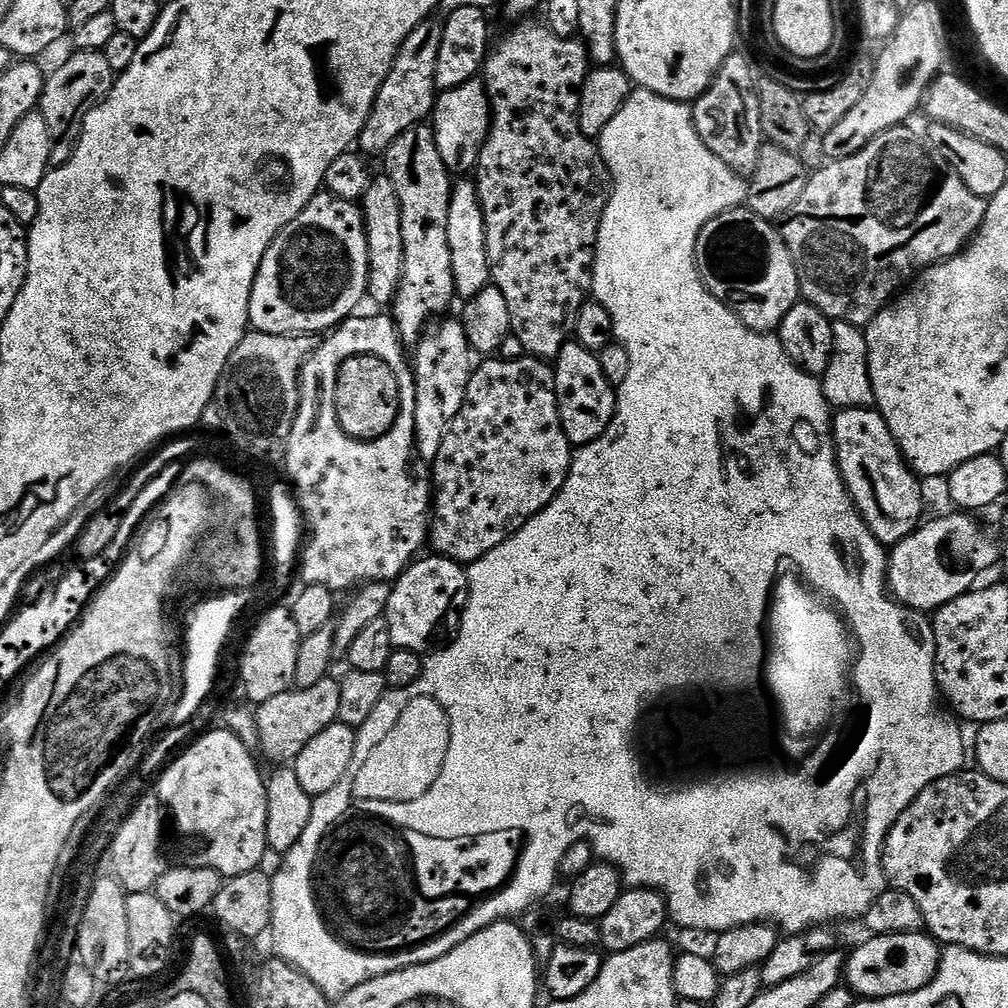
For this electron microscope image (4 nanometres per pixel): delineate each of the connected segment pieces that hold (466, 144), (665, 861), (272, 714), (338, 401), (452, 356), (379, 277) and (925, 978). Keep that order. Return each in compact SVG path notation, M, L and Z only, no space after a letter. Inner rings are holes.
M477 78L457 88L441 91L436 97L436 106L430 117L430 127L438 154L452 174L468 174L473 171L480 157L480 148L492 126L492 111L484 92L483 79Z
M643 90L633 91L628 101L622 106L622 110L618 110L618 114L614 114L610 126L606 126L606 130L602 130L602 134L598 138L598 147L601 161L606 169L607 175L610 177L610 195L608 197L608 205L604 208L603 214L600 215L600 229L596 235L595 246L596 261L592 263L592 283L590 285L590 292L591 295L596 295L593 296L595 303L602 305L606 310L606 314L612 319L612 335L628 356L630 374L626 374L626 382L622 382L618 385L618 391L616 393L616 413L608 429L594 442L590 442L589 444L575 449L572 457L572 465L570 466L568 477L562 486L562 490L558 490L558 494L552 501L549 502L537 516L530 518L526 522L526 526L522 526L511 536L511 538L509 538L509 540L502 542L502 546L490 550L490 554L486 554L482 558L475 560L473 564L467 565L468 601L464 603L462 615L458 621L458 627L455 629L450 643L444 646L449 646L449 648L441 647L439 650L433 651L431 655L423 661L420 669L420 677L417 678L409 688L391 689L391 691L385 695L384 699L378 702L378 706L374 706L374 714L370 714L370 718L366 718L366 722L356 733L354 758L350 758L350 770L346 774L342 774L342 782L338 782L338 786L334 786L334 790L326 790L324 796L318 796L313 799L309 825L306 826L306 830L302 836L298 838L297 844L283 857L284 865L282 865L277 872L274 872L272 876L272 926L270 929L270 937L272 936L272 944L276 947L275 955L279 957L279 959L287 960L289 964L295 965L295 968L299 970L299 972L304 973L304 976L308 978L314 986L320 988L325 996L329 998L344 996L350 990L354 990L358 987L362 982L384 976L388 972L397 972L400 968L409 968L415 964L429 964L434 958L442 958L442 954L454 950L454 946L466 942L466 938L478 934L478 930L482 930L491 924L497 924L499 920L511 921L513 918L522 917L528 909L535 909L537 905L540 904L539 900L555 886L556 880L558 881L562 854L566 854L566 850L570 850L570 846L583 844L585 842L591 846L593 853L595 853L603 863L613 864L616 868L620 869L623 883L627 885L628 888L656 889L668 904L668 914L671 923L673 925L675 923L681 924L682 927L689 928L692 932L712 932L711 934L719 934L731 928L746 926L747 924L771 924L779 929L781 933L791 934L793 932L804 932L808 928L818 928L832 922L828 920L852 920L855 916L856 919L863 917L864 912L870 910L870 906L886 888L886 881L884 879L884 840L888 837L888 832L894 826L894 822L898 822L898 818L904 813L906 806L910 806L910 802L914 802L914 798L918 798L918 794L922 794L922 790L926 790L926 786L930 786L938 778L952 776L965 767L964 736L960 733L959 728L961 725L957 723L955 719L952 719L952 721L947 720L944 716L936 716L936 700L938 701L938 689L936 687L936 643L934 642L934 634L932 633L929 617L925 615L925 613L915 612L912 608L904 607L904 605L892 599L888 591L888 552L886 551L885 545L880 544L878 538L874 538L874 534L868 529L863 518L860 517L860 511L856 509L856 503L853 502L852 495L848 492L848 487L844 485L840 467L836 465L836 449L832 442L831 425L834 419L834 412L828 400L824 397L821 381L817 379L817 377L809 376L807 372L803 372L803 370L788 357L786 350L782 346L779 335L769 334L767 332L751 332L751 330L749 330L749 328L747 328L747 326L745 326L721 300L715 300L714 297L710 295L702 282L702 278L698 274L698 266L696 265L696 239L698 238L698 234L702 230L702 226L706 226L706 222L718 218L723 212L730 211L731 208L741 207L741 205L747 201L748 184L746 183L745 177L737 176L734 170L730 170L726 166L726 162L722 162L714 154L710 154L710 150L706 150L702 138L698 138L696 127L694 126L694 118L692 117L692 110L687 103L679 100L667 100L653 92L646 92ZM776 556L792 556L792 560L796 560L796 564L800 564L800 568L804 568L801 577L808 576L808 580L812 580L812 584L816 584L816 588L821 588L823 592L828 592L828 596L832 596L832 600L840 600L840 608L844 608L844 613L846 613L847 616L852 616L855 628L857 628L857 632L860 632L860 636L856 638L856 642L848 646L850 667L848 679L849 681L858 680L858 686L854 686L850 682L845 684L844 697L840 703L839 710L834 714L834 718L830 718L828 722L821 724L821 726L807 734L794 734L794 732L788 732L790 721L788 721L787 717L786 700L782 694L778 694L778 690L774 688L774 682L772 682L774 626L772 626L772 622L763 620L764 610L761 602L764 600L765 594L768 593L768 579L772 577L772 564L776 564ZM755 628L762 628L762 631L756 635L762 636L762 640L754 640L754 642L762 642L764 650L768 652L768 662L756 662L752 667L738 665L738 657L741 656L742 652L739 642L736 642L736 638L744 633L747 635L749 632L755 630ZM671 677L682 680L681 684L672 684L670 680ZM421 698L431 698L434 702L434 707L442 712L444 722L446 722L446 750L444 750L444 756L442 756L442 760L440 760L440 766L438 766L438 772L436 772L434 780L428 784L428 786L434 786L434 790L428 792L428 797L426 797L425 800L418 801L418 799L416 799L415 801L418 803L418 806L412 803L408 808L404 808L403 810L400 808L383 808L383 806L378 806L378 810L374 810L372 809L372 784L370 782L370 776L366 771L372 764L372 754L374 754L374 760L376 760L376 758L378 758L378 756L376 756L378 752L374 752L374 750L376 750L380 744L386 744L384 740L394 732L394 728L396 728L396 724L400 722L400 718L402 718L406 706L414 706L414 702L418 702ZM739 732L748 732L748 764L744 764L744 756L740 753L744 748L744 744L740 741ZM763 736L768 736L768 740L772 740L772 744L768 744L768 752L772 752L772 768L770 768L770 772L772 772L772 782L777 781L777 784L767 784L764 777L762 777L762 770L760 770L760 754L764 754L764 750L762 750L764 746L764 743L762 743ZM784 736L788 736L788 740L804 740L804 748L800 748L800 752L788 752L788 744L784 744ZM734 771L740 772L742 778L739 781L722 783L722 778L728 778L728 776L732 778L732 773ZM336 819L352 820L352 825L350 825L345 832L343 826L340 824L336 824L332 828L332 823L334 823ZM331 832L333 838L336 840L342 839L343 836L348 840L352 840L352 848L344 848L340 852L340 888L334 889L332 896L320 896L315 900L315 898L312 897L312 867L316 864L316 851L319 850L320 843L323 842L324 836L330 835Z
M325 678L314 682L314 686L309 688L293 687L282 694L274 694L274 698L259 704L255 709L259 751L265 752L270 759L277 760L274 762L280 766L295 762L298 754L306 750L306 742L310 742L310 738L318 738L326 726L337 723L339 697L339 679Z
M374 355L344 360L335 380L335 412L339 428L355 440L372 441L388 435L400 413L402 389L391 365Z
M437 319L425 331L424 335L420 337L420 343L415 345L416 357L413 360L411 357L410 360L412 382L416 390L414 394L414 434L416 435L414 452L417 457L425 456L425 461L428 462L435 460L438 450L442 446L442 438L451 429L458 410L462 410L462 402L466 398L468 389L468 380L474 371L474 363L472 364L474 353L471 346L468 345L464 325L459 319L448 319Z
M387 175L373 179L362 199L364 229L368 235L368 296L376 304L391 305L404 273L404 247L402 246L402 214L398 194Z
M923 931L872 936L852 953L847 953L844 980L857 997L866 1000L885 1000L891 996L914 994L936 977L941 955L941 945Z

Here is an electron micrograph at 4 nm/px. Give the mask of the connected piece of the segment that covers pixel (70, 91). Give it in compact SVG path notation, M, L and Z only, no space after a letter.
M76 50L71 54L73 56L61 68L54 69L52 76L50 72L50 75L45 79L38 105L40 117L48 127L49 135L56 142L66 139L68 135L70 135L69 137L73 135L74 129L83 121L84 115L100 103L105 95L106 85L114 76L110 66L106 63L103 52Z

